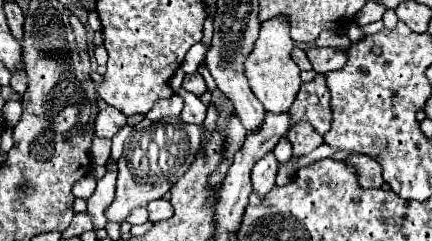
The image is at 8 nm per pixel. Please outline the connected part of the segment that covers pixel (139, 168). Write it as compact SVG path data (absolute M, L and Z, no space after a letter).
M176 116L162 118L158 122L150 122L148 118L138 122L124 142L124 152L118 160L116 198L106 208L106 218L112 222L124 222L134 208L146 206L148 202L162 198L174 186L174 182L188 170L200 148L200 138L202 126L184 124Z

